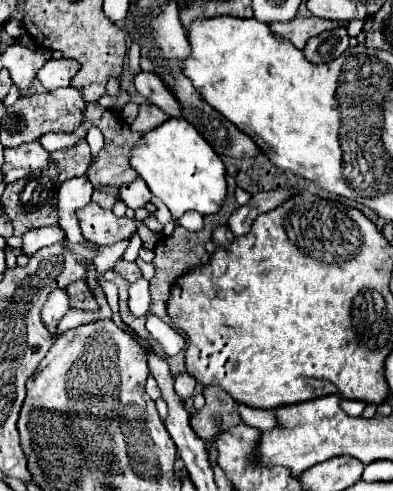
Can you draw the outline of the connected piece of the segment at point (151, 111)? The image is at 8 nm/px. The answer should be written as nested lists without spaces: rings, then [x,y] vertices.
[[[144,102],[144,104],[140,104],[138,118],[132,122],[132,130],[146,134],[148,130],[154,130],[154,128],[160,126],[162,122],[166,122],[168,118],[170,118],[170,116],[168,116],[164,110],[160,110],[160,108],[154,106],[154,104]]]

